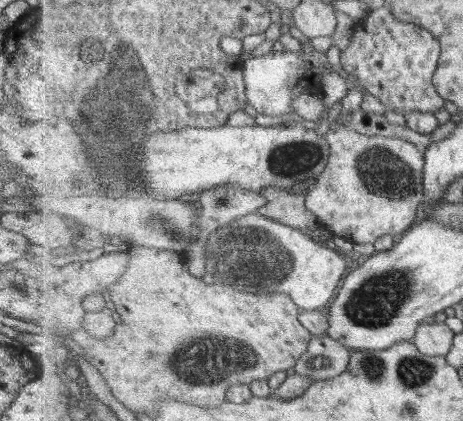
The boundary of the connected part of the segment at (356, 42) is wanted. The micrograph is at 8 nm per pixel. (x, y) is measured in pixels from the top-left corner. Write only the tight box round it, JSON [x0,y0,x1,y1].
[341,4,445,113]

